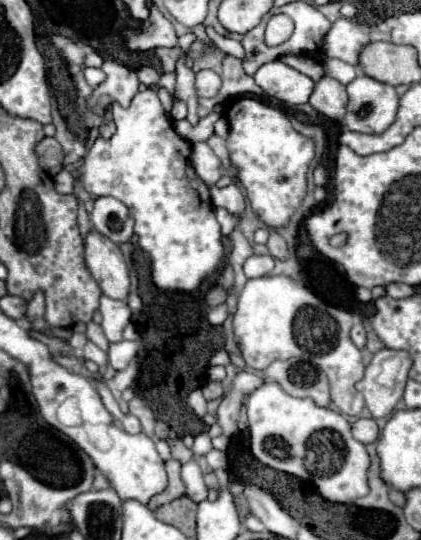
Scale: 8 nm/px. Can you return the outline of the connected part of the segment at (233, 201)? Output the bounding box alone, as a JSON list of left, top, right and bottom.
[210,184,246,218]

